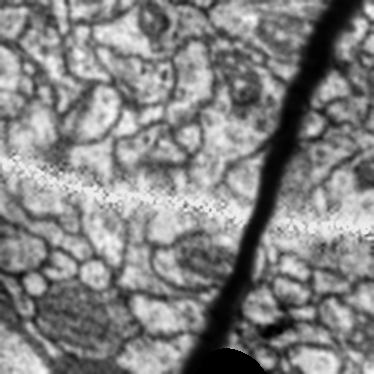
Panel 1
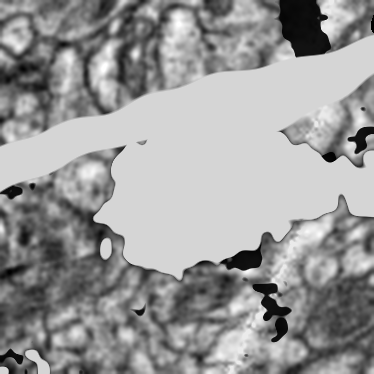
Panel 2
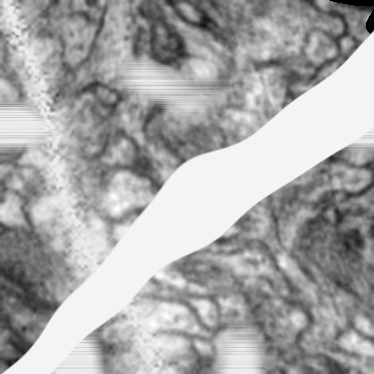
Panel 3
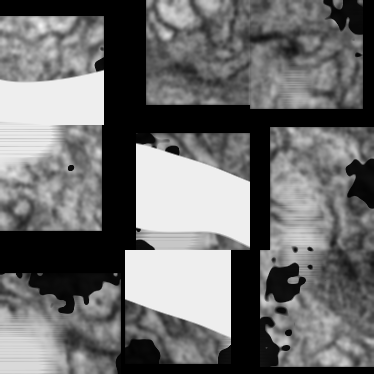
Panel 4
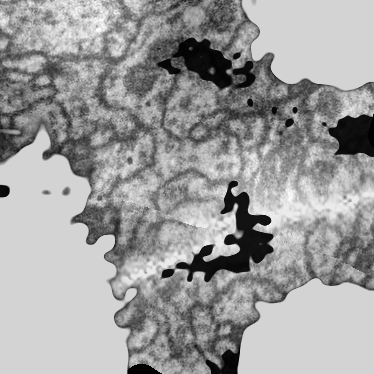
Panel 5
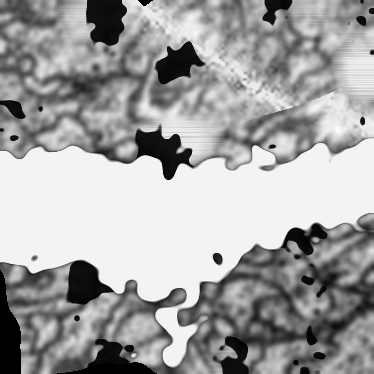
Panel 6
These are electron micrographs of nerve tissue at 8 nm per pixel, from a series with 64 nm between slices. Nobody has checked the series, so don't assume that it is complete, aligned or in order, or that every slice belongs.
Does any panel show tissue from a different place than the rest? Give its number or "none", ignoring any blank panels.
none

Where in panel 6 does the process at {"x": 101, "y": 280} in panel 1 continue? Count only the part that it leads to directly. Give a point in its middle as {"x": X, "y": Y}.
{"x": 321, "y": 254}

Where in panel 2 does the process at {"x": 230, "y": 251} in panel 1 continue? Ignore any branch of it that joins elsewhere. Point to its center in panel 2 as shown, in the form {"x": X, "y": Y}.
{"x": 174, "y": 294}

